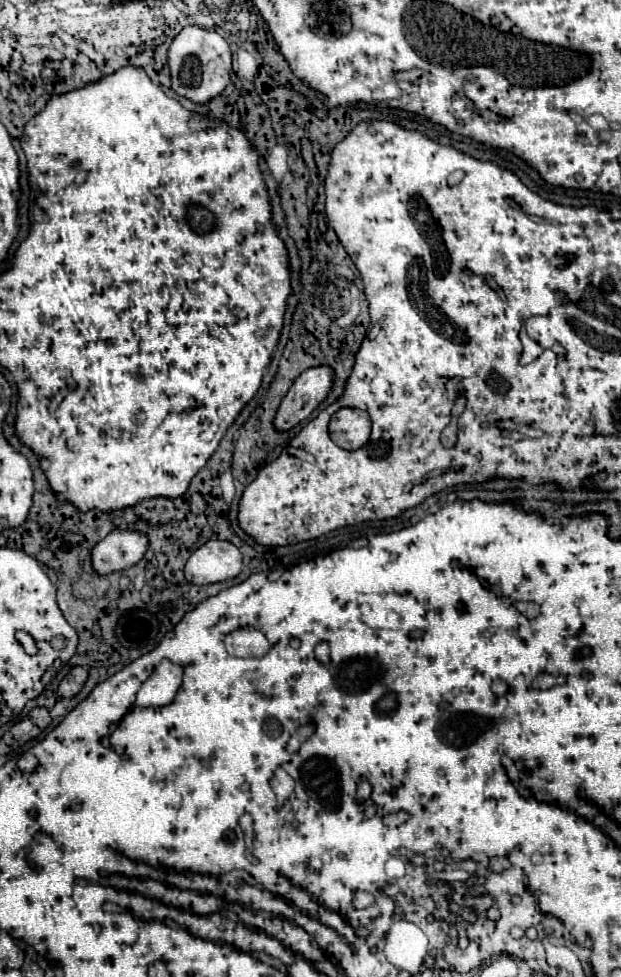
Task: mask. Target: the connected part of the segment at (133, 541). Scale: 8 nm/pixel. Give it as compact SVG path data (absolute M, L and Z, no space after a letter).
M115 529L93 547L93 551L99 551L99 555L93 555L93 567L99 575L129 569L141 561L147 545L145 533Z

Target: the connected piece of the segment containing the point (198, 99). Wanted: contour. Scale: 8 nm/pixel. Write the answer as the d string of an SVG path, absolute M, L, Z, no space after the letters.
M185 27L169 47L169 67L173 91L191 99L193 103L205 105L213 97L221 95L229 85L231 49L227 41L215 31L207 31L201 27Z

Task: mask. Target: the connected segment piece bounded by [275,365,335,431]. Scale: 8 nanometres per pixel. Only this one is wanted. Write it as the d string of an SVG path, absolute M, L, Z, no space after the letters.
M327 365L309 367L307 371L303 371L303 375L295 379L289 393L283 397L277 409L275 427L279 427L279 431L287 431L299 421L307 419L317 409L317 405L331 393L333 379L335 373Z

